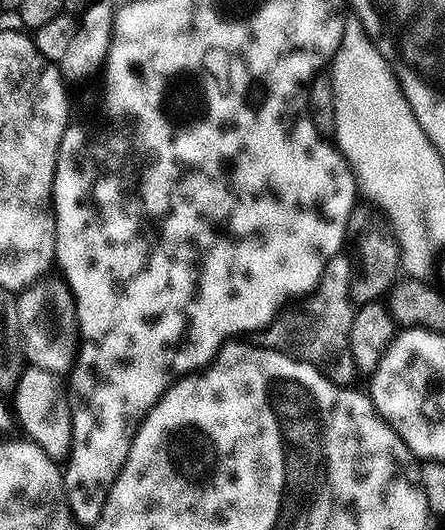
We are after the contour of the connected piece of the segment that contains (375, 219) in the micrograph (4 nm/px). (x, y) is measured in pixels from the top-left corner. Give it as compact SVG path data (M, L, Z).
M358 206L349 216L347 232L347 247L355 256L355 270L353 280L349 283L349 297L357 305L375 303L388 296L390 287L399 278L401 267L401 248L397 246L397 237L393 228L389 226L389 220L372 206L364 206Z

